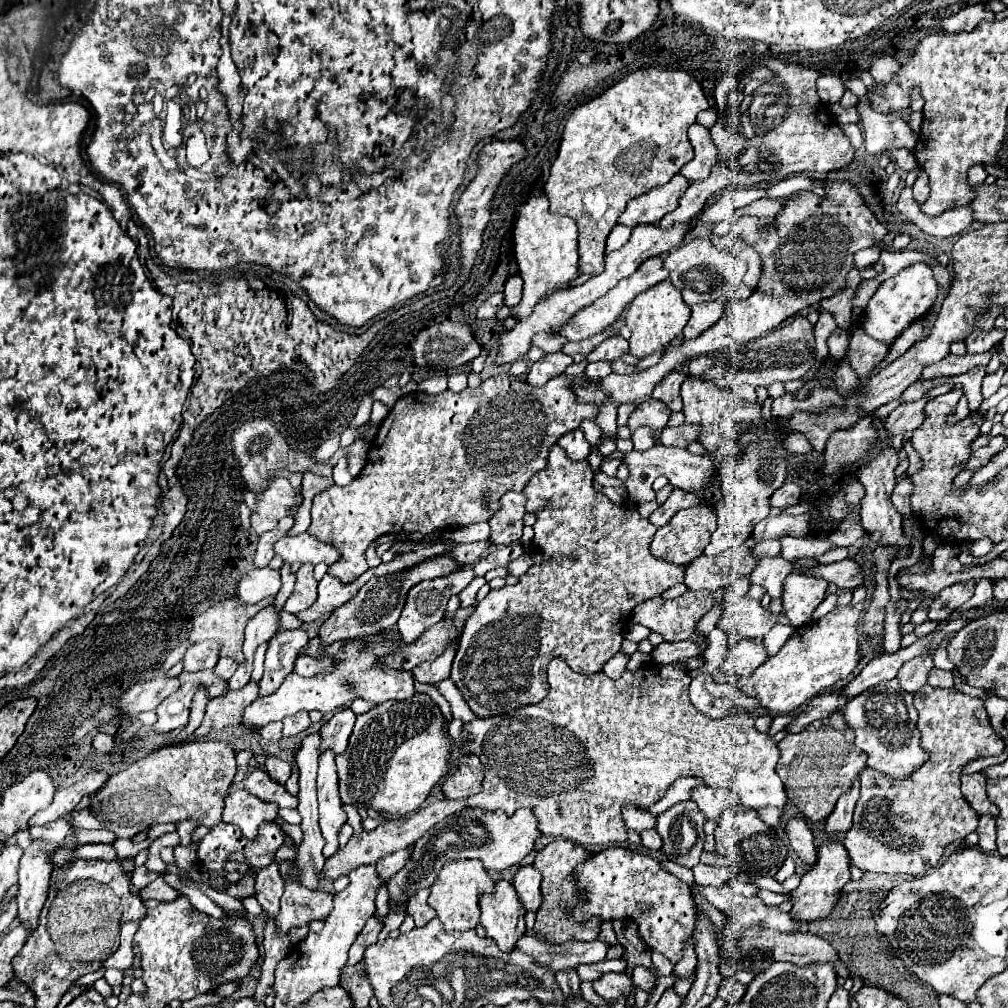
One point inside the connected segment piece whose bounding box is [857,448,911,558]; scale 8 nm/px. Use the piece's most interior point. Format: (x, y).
(878, 517)

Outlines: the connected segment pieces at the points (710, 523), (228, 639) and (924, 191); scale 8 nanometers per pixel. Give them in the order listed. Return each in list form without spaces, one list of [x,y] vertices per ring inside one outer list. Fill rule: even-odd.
[[[701,502],[695,508],[681,510],[673,516],[673,520],[667,526],[657,530],[657,534],[651,542],[651,554],[661,558],[661,560],[669,560],[675,566],[687,566],[703,554],[703,550],[709,544],[715,528],[717,528],[717,514],[715,514],[711,504]]]
[[[231,598],[221,602],[219,606],[209,608],[207,612],[199,614],[193,620],[193,630],[189,634],[189,640],[221,640],[221,656],[229,656],[237,660],[239,664],[245,662],[245,656],[241,652],[245,642],[245,626],[247,622],[265,606],[269,606],[271,600],[261,600],[259,604],[241,604],[241,600]]]
[[[919,172],[917,182],[913,184],[913,196],[915,196],[915,200],[919,204],[923,204],[927,200],[927,196],[929,196],[929,180],[927,180],[927,176],[923,172]]]

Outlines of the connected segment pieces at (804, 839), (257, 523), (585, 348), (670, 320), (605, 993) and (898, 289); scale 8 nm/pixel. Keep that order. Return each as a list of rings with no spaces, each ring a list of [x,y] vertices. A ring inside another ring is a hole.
[[[793,818],[793,820],[787,822],[785,830],[787,830],[789,842],[791,842],[795,854],[797,854],[807,866],[815,864],[815,860],[817,860],[817,846],[813,844],[813,834],[811,834],[807,822],[805,822],[803,818]]]
[[[273,478],[257,502],[257,512],[251,514],[255,534],[273,530],[283,516],[303,502],[303,490],[291,488],[287,478]]]
[[[615,326],[607,328],[607,330],[605,330],[603,334],[599,334],[599,336],[593,336],[593,338],[589,338],[589,340],[583,340],[583,342],[567,342],[565,348],[563,348],[563,352],[569,354],[575,362],[583,362],[583,360],[587,358],[587,354],[593,352],[593,348],[597,348],[603,340],[607,340],[607,338],[611,336],[613,328],[615,328]]]
[[[659,282],[653,288],[649,288],[647,292],[639,294],[627,308],[627,316],[625,322],[631,328],[631,354],[633,356],[649,356],[657,350],[661,350],[663,346],[667,346],[675,336],[681,336],[681,330],[685,328],[685,324],[689,322],[691,316],[691,308],[683,302],[681,292],[671,284],[671,282]]]
[[[605,972],[605,974],[601,974],[601,978],[597,978],[593,982],[593,988],[605,1000],[611,1000],[611,998],[619,1000],[621,996],[629,998],[637,990],[637,986],[633,984],[633,980],[627,972]]]
[[[915,264],[893,278],[887,278],[879,290],[871,296],[869,304],[863,310],[861,330],[867,336],[883,342],[885,346],[893,346],[893,342],[921,316],[925,316],[937,298],[937,282],[933,278],[933,270],[929,264]]]

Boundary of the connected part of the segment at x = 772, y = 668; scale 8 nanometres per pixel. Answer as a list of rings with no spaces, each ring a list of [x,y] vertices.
[[[865,602],[835,608],[827,616],[803,626],[801,632],[795,630],[785,646],[775,656],[767,658],[753,676],[738,679],[738,688],[749,694],[747,696],[757,698],[759,704],[773,714],[791,714],[801,710],[811,698],[847,678],[863,658],[863,648],[859,644],[859,620],[863,610],[867,610]]]

